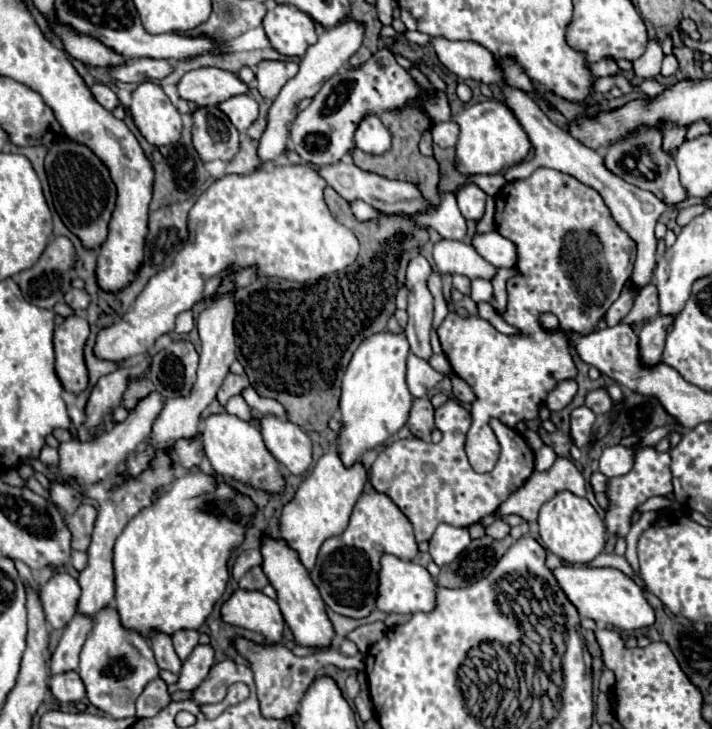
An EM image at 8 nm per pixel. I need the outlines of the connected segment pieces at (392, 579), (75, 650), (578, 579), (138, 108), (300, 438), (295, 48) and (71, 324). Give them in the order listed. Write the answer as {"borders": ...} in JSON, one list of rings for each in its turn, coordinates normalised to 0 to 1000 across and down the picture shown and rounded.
{"borders":[[[[539,760],[534,765],[534,790],[531,790],[531,818],[528,834],[537,840],[562,840],[562,842],[581,842],[581,840],[604,840],[610,831],[610,812],[612,801],[604,793],[601,782],[584,771],[562,768],[551,760]]],[[[107,842],[101,853],[93,859],[90,872],[76,892],[70,903],[70,922],[73,925],[90,925],[98,919],[110,919],[112,908],[112,889],[118,886],[118,878],[124,875],[124,867],[129,864],[129,848]]],[[[787,776],[775,782],[795,820],[812,834],[815,845],[848,853],[871,867],[913,859],[919,853],[919,837],[907,826],[899,807],[862,779],[829,779],[829,776]]],[[[199,112],[185,126],[183,156],[197,184],[213,200],[233,200],[253,189],[253,154],[219,112]]],[[[371,571],[365,584],[374,615],[388,631],[410,650],[430,650],[438,636],[438,606],[433,595],[416,582],[382,571]]],[[[388,5],[371,22],[371,44],[385,63],[399,77],[427,77],[433,63],[444,58],[444,41],[438,25],[402,5]]],[[[107,431],[96,433],[76,453],[76,483],[79,483],[79,513],[87,529],[104,540],[124,529],[124,510],[118,499],[118,469],[126,458],[124,442]]]]}

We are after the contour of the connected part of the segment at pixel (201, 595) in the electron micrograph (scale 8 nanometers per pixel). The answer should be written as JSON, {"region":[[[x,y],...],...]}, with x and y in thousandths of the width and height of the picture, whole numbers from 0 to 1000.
{"region":[[[272,645],[267,650],[256,650],[242,661],[236,675],[219,686],[213,694],[202,697],[169,733],[160,749],[160,790],[163,790],[163,840],[169,840],[169,853],[174,861],[185,861],[185,867],[197,867],[205,878],[213,875],[213,867],[230,867],[242,872],[253,861],[278,864],[301,829],[309,823],[320,796],[317,768],[323,754],[340,743],[343,724],[317,711],[301,708],[301,702],[289,700],[289,689],[303,680],[309,689],[329,686],[331,697],[340,708],[357,702],[357,689],[317,664],[306,664],[298,653]]]}

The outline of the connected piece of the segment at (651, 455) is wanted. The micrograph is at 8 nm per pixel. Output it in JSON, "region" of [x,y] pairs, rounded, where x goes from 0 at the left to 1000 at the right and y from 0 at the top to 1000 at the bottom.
{"region":[[[902,615],[893,620],[890,642],[871,653],[857,656],[857,669],[851,672],[857,683],[857,700],[848,708],[854,730],[862,730],[868,738],[879,735],[885,727],[885,711],[896,691],[907,689],[913,680],[938,680],[944,675],[944,650],[941,650],[941,620],[921,620],[919,615]]]}

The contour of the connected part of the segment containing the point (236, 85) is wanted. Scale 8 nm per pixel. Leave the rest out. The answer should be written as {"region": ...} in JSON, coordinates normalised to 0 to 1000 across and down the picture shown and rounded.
{"region":[[[278,93],[256,104],[250,132],[275,140],[281,148],[303,145],[323,132],[348,126],[348,118],[334,110],[334,104],[306,96],[306,93]]]}

